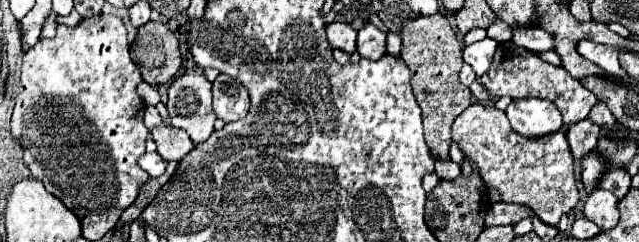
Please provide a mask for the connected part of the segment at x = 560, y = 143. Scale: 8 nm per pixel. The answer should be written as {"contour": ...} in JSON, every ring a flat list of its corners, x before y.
{"contour":[[475,102,455,118,455,122,453,122,453,140,459,144,465,158,469,158,469,162,475,166,475,170,483,178,485,186,495,188,501,194,503,202,525,204,543,222,547,222,551,226,557,226,561,214,569,212,579,200,579,192,577,192,577,184,575,184,575,176,573,176,573,158,571,158,571,150,567,146,565,130,567,130,567,126,563,126,563,130,559,130,555,134,529,140,529,138,523,138,517,132,513,132,505,112,497,110,495,104]]}

